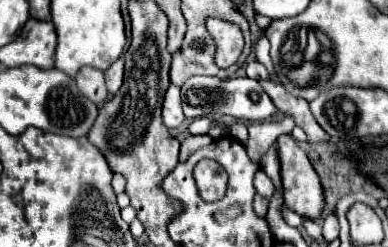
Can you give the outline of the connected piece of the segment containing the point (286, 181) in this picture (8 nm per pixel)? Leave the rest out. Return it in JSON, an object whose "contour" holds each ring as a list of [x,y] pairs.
{"contour":[[[290,135],[278,137],[284,201],[300,217],[316,221],[324,209],[324,189],[304,149]]]}

